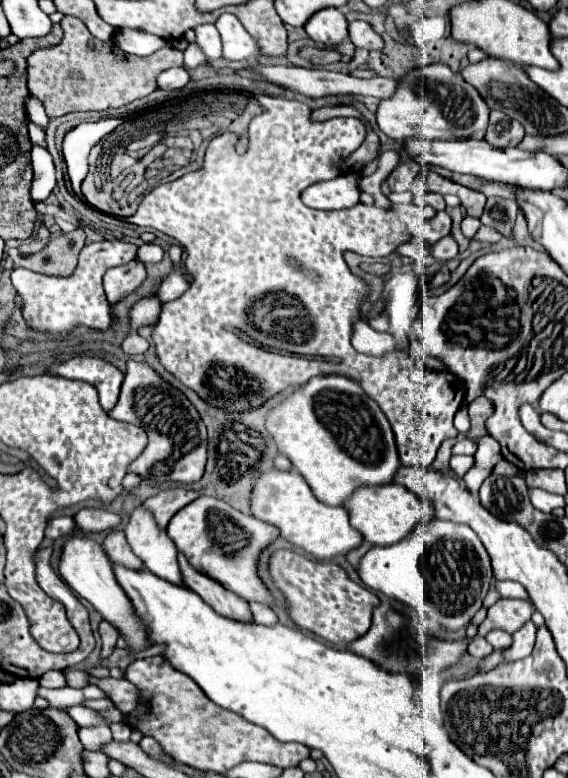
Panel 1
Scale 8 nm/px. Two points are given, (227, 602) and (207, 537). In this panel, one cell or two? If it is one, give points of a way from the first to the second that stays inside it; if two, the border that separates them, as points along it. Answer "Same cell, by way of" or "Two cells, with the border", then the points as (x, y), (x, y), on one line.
Two cells, with the border (179, 552), (183, 553), (199, 572), (216, 580), (227, 590), (238, 594), (249, 603)

